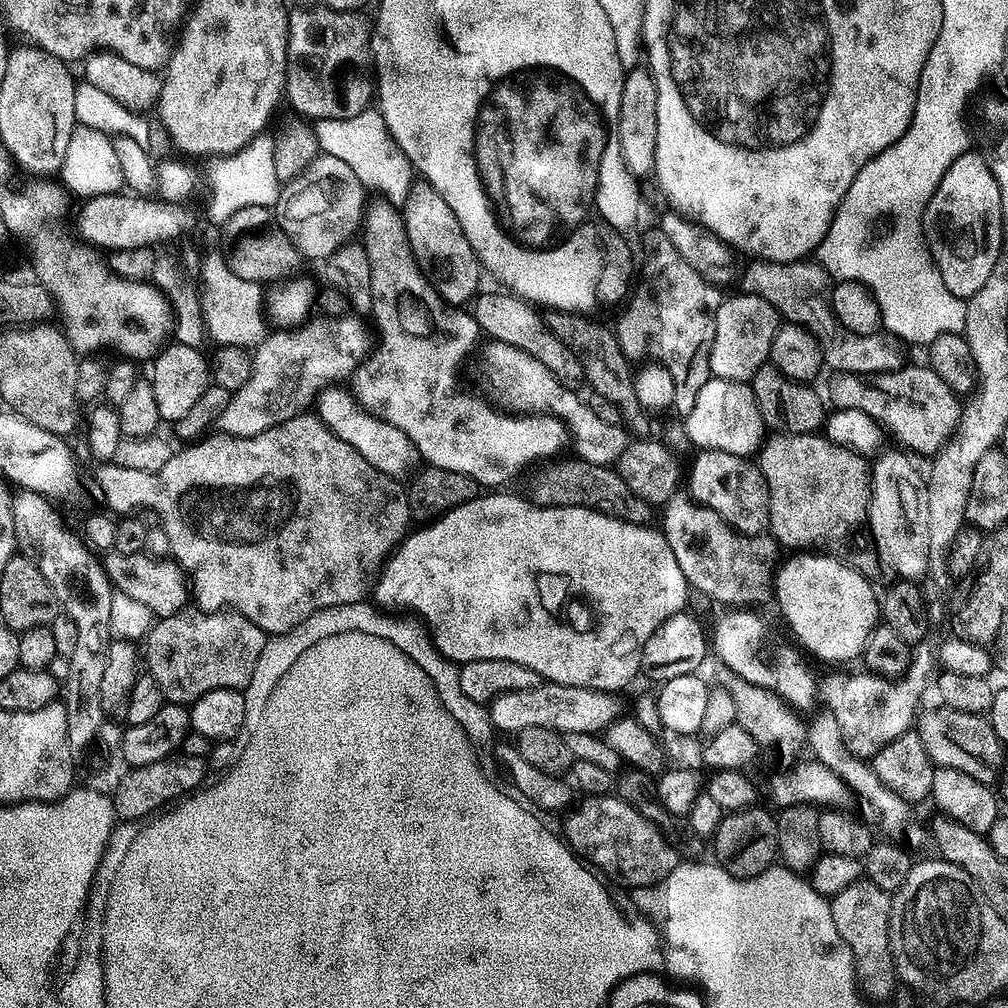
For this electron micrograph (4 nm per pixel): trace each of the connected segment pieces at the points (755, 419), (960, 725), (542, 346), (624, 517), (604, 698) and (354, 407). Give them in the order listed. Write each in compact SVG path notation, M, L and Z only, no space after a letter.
M710 379L706 382L706 386L702 386L702 390L698 390L698 398L694 401L694 410L690 410L690 414L686 417L683 417L682 427L684 434L687 440L687 443L690 445L697 444L695 447L700 450L722 450L726 454L738 454L739 456L751 457L753 453L759 449L762 441L766 436L766 429L764 426L764 419L762 414L758 414L758 402L754 402L754 394L752 393L751 387L747 383L738 381L738 380L718 380Z
M943 706L937 709L937 712L925 711L918 720L922 744L926 746L926 754L930 754L932 763L941 768L962 770L962 774L970 774L970 778L978 782L995 785L1004 768L1006 748L1001 744L998 734L994 734L987 715L966 714Z
M508 290L499 291L481 291L471 301L472 318L480 327L481 333L485 337L489 336L490 339L496 340L497 345L509 344L530 354L530 358L542 362L542 366L546 366L546 370L550 370L550 374L554 374L554 378L562 386L573 390L579 389L581 387L579 384L585 383L584 371L582 362L578 362L574 350L570 350L570 346L566 346L566 342L562 342L562 338L558 338L558 334L554 334L548 329L543 315L527 300L521 300L519 296Z
M564 464L561 468L546 468L536 472L528 484L527 499L543 508L589 508L631 524L651 525L653 505L648 504L626 482L622 482L615 467L603 468L597 464Z
M542 682L534 690L514 690L495 696L487 705L486 711L497 733L515 734L526 726L546 726L546 730L554 730L561 734L570 732L598 734L621 715L620 698L611 692L599 692L593 688Z
M327 386L321 389L314 401L315 415L328 427L335 436L342 438L342 442L350 442L374 470L382 470L382 474L404 478L413 471L412 463L417 463L418 453L416 447L398 430L398 426L390 426L390 422L379 420L372 412L367 412L363 405L347 387Z

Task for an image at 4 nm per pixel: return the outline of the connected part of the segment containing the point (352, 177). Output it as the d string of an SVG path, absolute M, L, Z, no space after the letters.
M321 154L301 176L283 185L278 201L278 219L280 225L284 227L284 233L292 239L301 257L308 259L309 256L312 260L323 262L348 244L355 237L352 235L356 231L356 235L361 231L366 213L364 195L366 195L364 184L358 182L358 174L354 174L354 170L350 170L350 166L342 162L342 158Z

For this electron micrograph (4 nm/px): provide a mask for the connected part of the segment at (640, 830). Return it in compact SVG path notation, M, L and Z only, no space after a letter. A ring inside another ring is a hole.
M585 795L580 805L564 820L562 835L572 851L591 867L602 870L625 889L649 888L662 882L682 858L672 848L672 840L638 814L632 804L619 795Z

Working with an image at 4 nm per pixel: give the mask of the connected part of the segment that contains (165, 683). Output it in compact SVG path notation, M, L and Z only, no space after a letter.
M195 606L161 616L152 625L142 644L147 671L162 686L165 701L191 706L210 690L243 690L254 678L254 666L269 637L241 612L202 612Z

